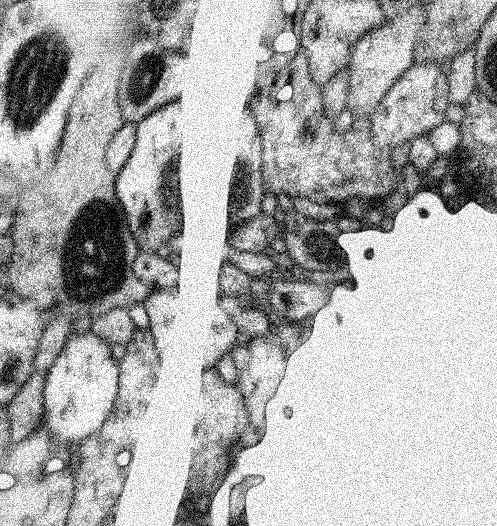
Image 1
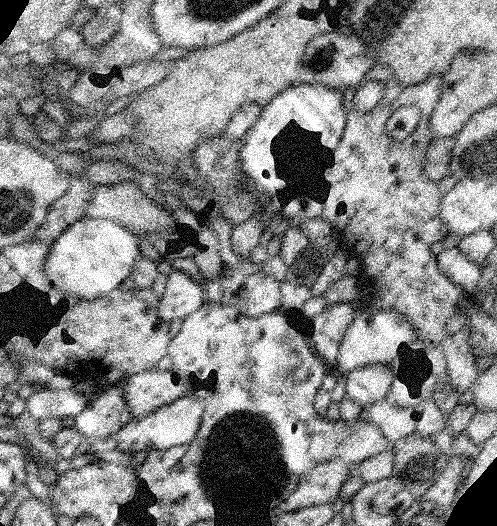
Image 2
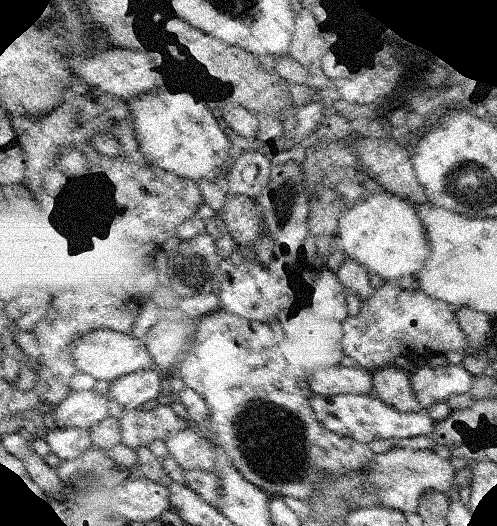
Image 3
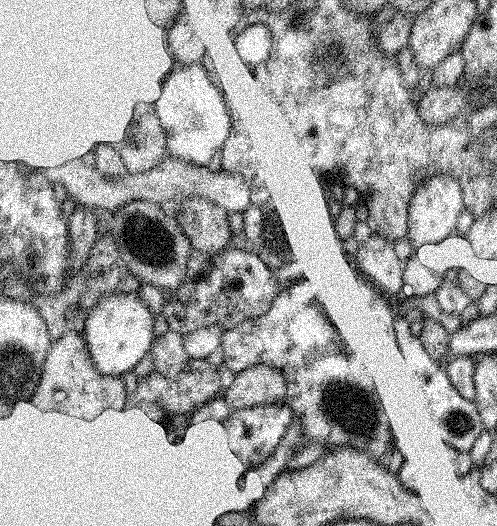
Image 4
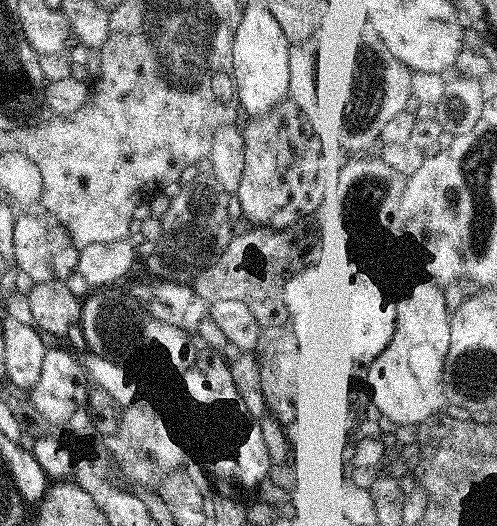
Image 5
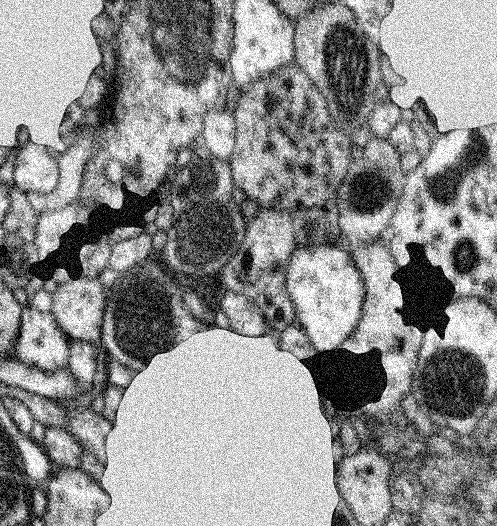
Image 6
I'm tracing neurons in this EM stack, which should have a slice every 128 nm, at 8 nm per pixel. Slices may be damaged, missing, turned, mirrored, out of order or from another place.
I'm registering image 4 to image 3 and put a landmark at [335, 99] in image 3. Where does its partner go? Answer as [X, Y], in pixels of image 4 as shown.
[53, 207]

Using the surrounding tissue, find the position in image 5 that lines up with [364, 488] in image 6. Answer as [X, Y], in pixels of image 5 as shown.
[385, 485]

